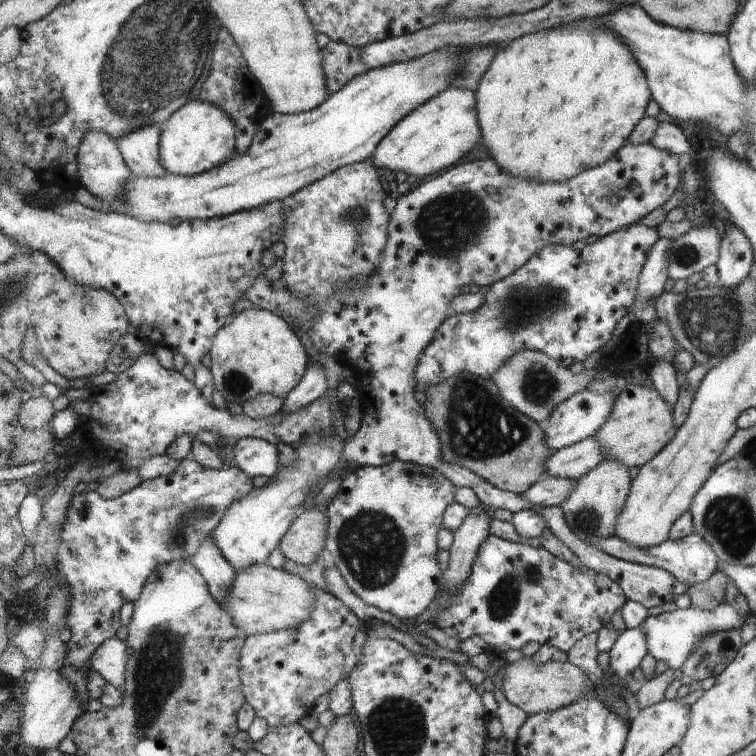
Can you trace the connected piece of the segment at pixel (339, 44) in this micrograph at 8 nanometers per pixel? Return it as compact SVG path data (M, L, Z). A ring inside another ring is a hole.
M329 41L324 50L324 74L328 84L328 95L338 92L349 80L368 72L360 60L360 47L342 41Z

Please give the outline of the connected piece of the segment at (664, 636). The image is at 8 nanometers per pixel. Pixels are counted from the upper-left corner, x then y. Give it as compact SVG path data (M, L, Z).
M725 602L712 612L690 607L650 616L644 621L641 629L646 634L648 654L657 661L665 662L668 667L677 670L688 660L688 656L694 652L694 648L700 644L700 640L706 634L720 632L720 630L732 630L732 628L740 630L744 622L744 614Z

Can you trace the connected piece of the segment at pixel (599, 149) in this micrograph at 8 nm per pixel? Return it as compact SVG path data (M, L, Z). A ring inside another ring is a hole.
M586 24L563 25L543 32L530 33L497 47L495 58L492 59L491 66L488 67L482 82L476 88L475 95L480 128L485 137L485 146L489 156L496 160L500 168L503 168L504 172L508 172L510 176L522 178L522 180L540 180L540 182L560 182L560 180L571 179L591 168L599 167L600 164L604 164L608 159L616 156L616 151L626 144L632 131L642 122L652 99L646 73L643 68L640 68L639 61L635 59L635 56L632 56L630 48L618 36L614 36L610 30L590 30L590 26L586 26Z

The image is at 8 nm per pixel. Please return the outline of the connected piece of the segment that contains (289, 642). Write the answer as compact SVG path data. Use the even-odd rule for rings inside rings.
M311 585L311 588L312 594L316 596L316 604L312 616L306 622L288 630L248 635L247 643L243 646L243 655L240 656L244 696L247 696L248 704L254 708L255 716L266 720L270 727L292 724L298 722L300 716L310 714L316 698L328 694L336 683L340 683L342 678L349 676L358 666L359 656L369 637L366 622L360 620L347 605L316 585Z

